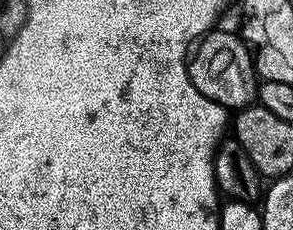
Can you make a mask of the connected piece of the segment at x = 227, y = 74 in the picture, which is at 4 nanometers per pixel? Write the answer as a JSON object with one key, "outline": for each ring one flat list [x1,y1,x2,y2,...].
{"outline":[[216,32,205,33,199,44,195,46,188,62,188,74,194,87,198,87,202,95,206,95,220,105,239,111,253,100,258,89,257,82,255,80,252,82,254,57,240,35,234,32,234,34,228,33,223,37,222,34]]}

